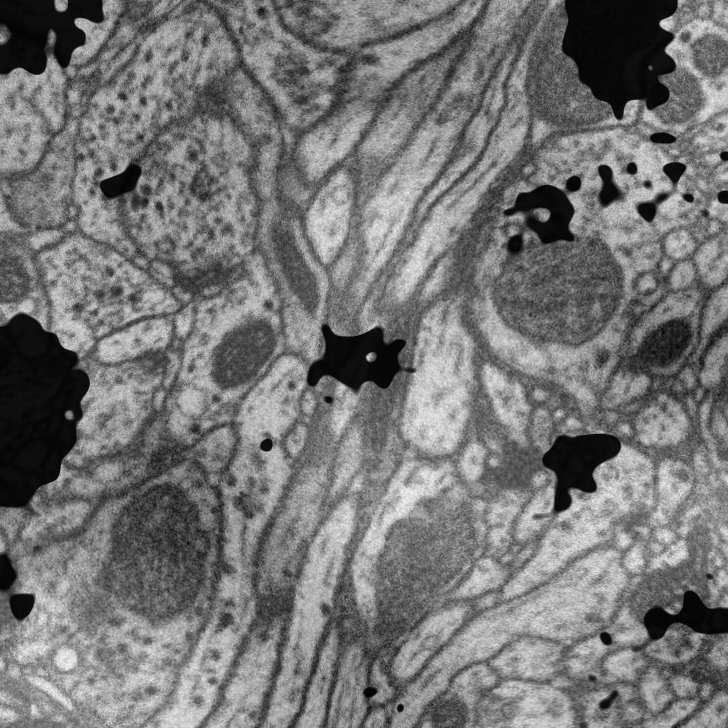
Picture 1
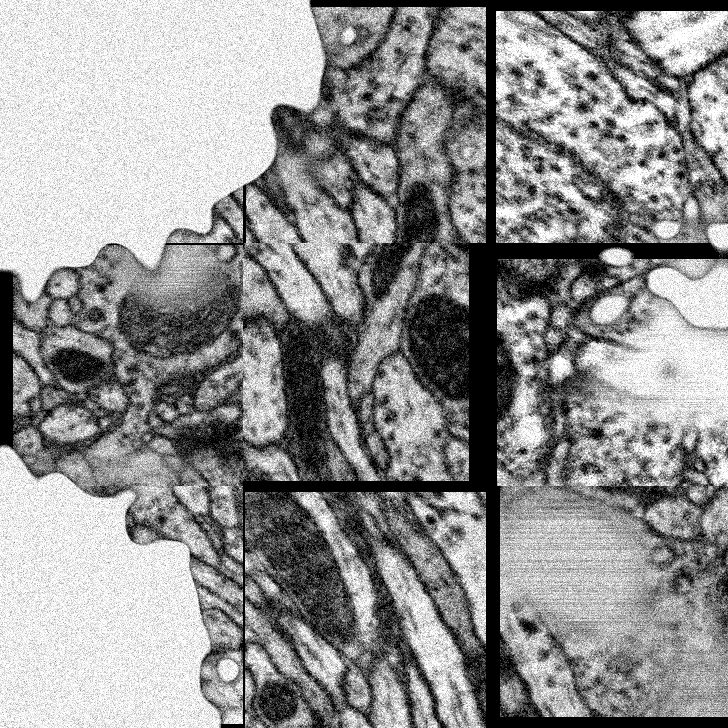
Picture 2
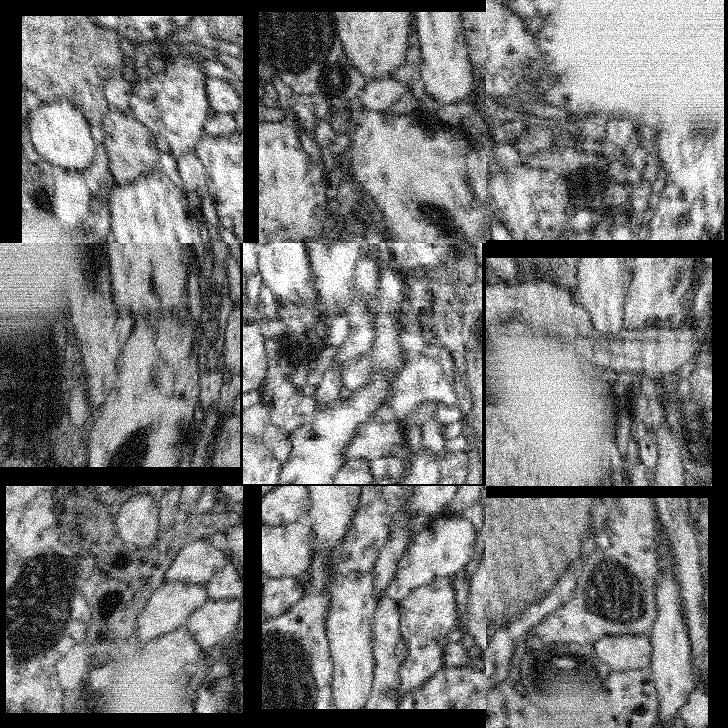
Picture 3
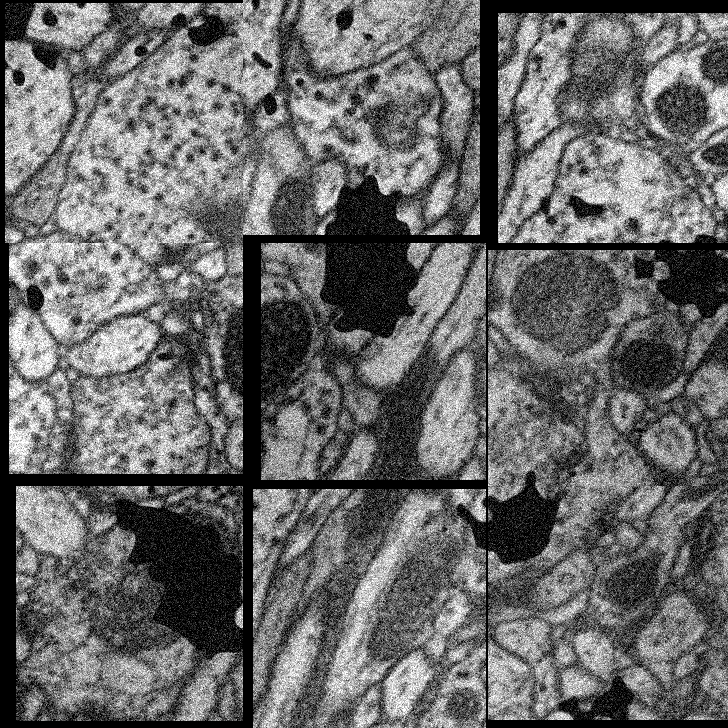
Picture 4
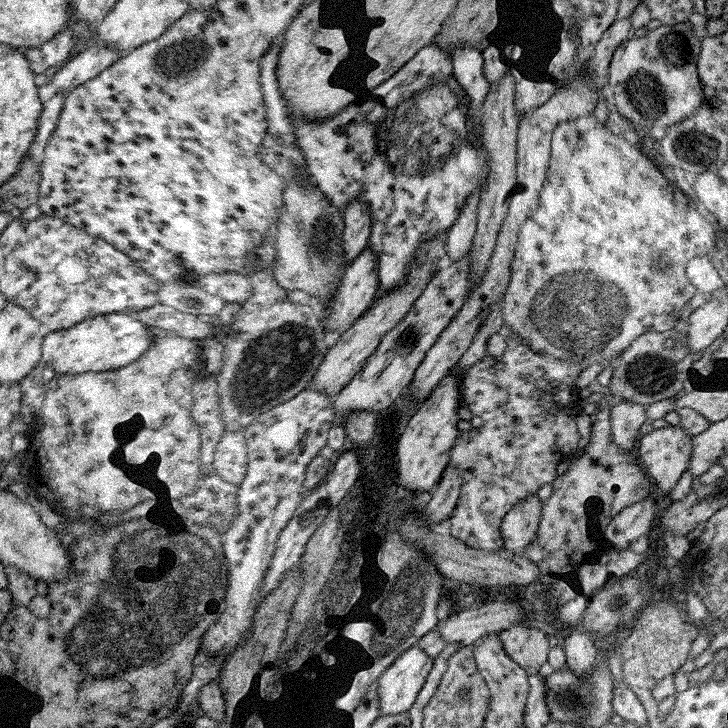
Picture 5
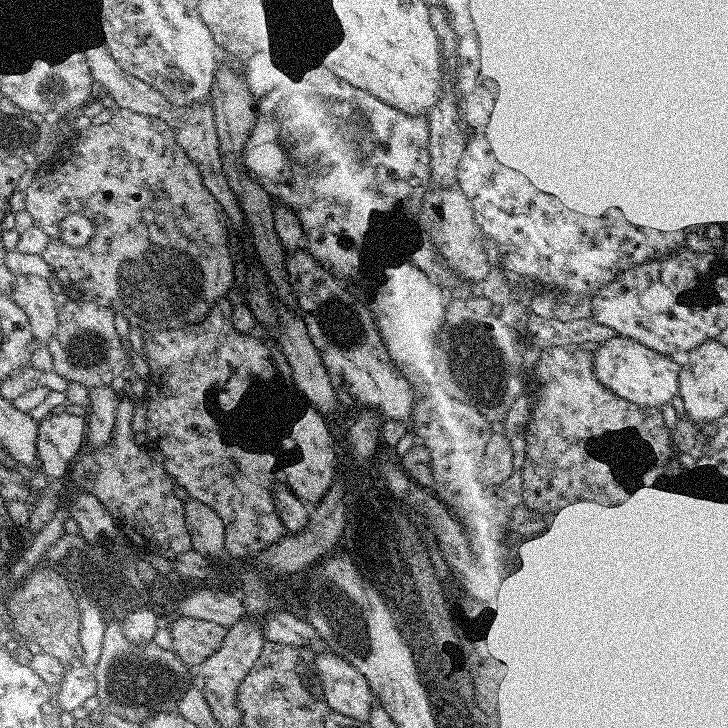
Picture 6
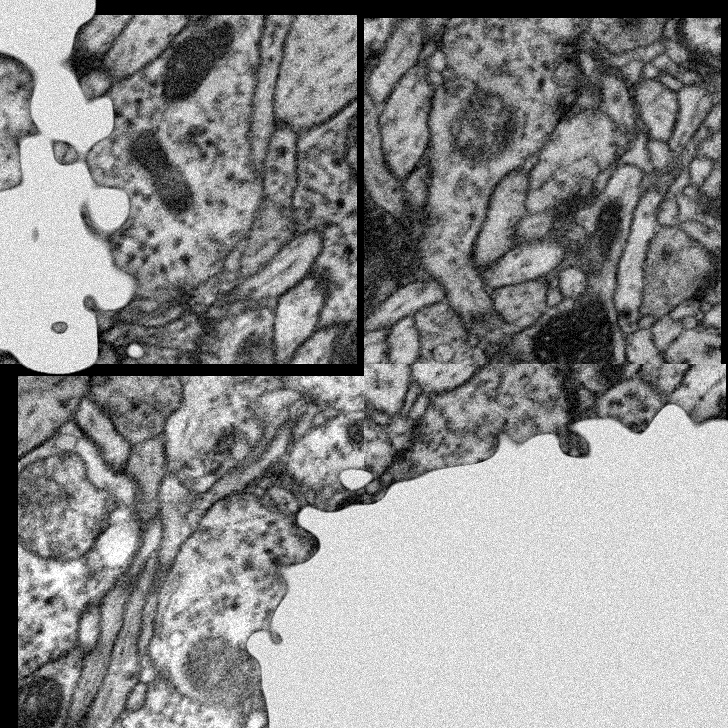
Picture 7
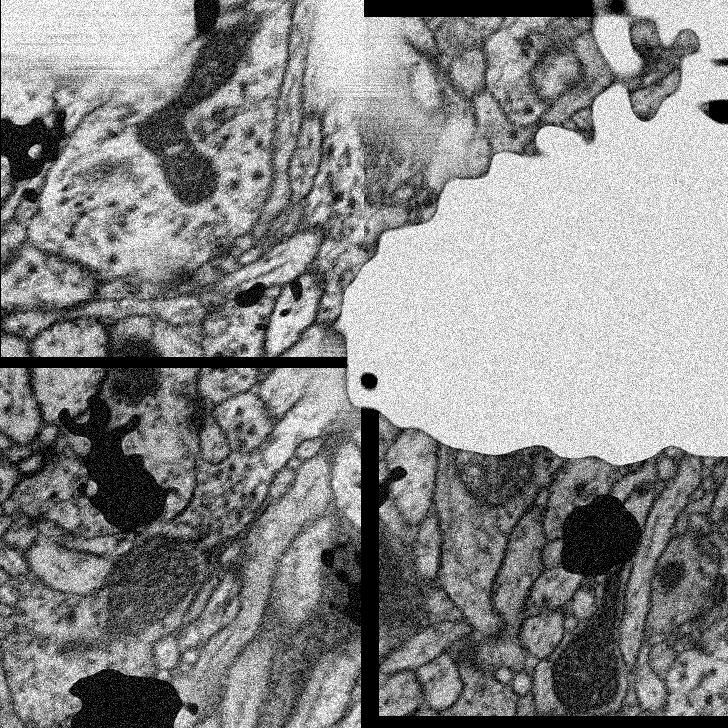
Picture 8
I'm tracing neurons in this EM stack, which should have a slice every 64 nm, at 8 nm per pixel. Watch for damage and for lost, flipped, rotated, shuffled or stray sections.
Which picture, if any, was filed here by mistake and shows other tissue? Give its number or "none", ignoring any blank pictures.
3

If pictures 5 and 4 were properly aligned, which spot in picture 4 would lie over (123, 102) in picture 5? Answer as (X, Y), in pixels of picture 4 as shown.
(152, 97)

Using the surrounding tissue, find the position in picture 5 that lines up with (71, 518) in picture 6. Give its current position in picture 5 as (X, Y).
(645, 537)

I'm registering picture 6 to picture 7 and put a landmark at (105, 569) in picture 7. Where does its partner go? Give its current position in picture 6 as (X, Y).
(273, 185)

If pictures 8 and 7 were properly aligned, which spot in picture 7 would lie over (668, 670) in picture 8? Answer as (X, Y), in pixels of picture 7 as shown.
(670, 348)

